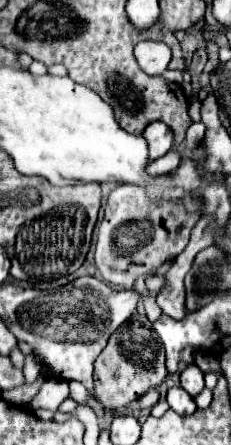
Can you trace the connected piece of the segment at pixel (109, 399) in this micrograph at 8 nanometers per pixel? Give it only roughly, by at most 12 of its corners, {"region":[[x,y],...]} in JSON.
{"region":[[144,314],[108,340],[94,398],[122,412],[164,376],[164,348]]}

